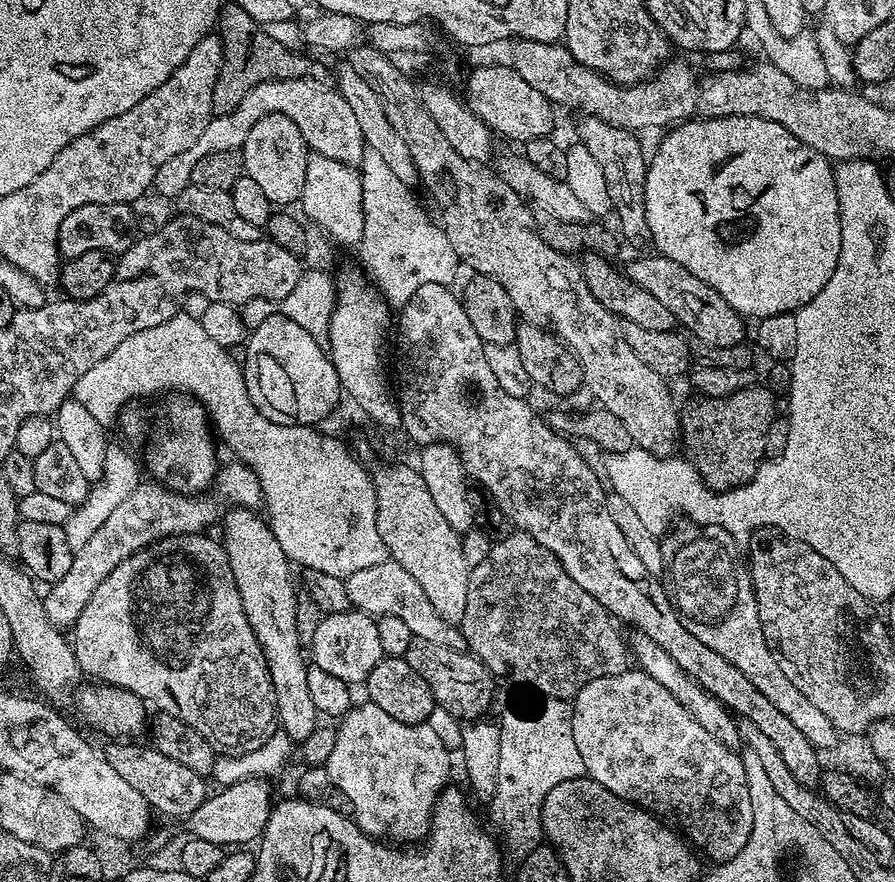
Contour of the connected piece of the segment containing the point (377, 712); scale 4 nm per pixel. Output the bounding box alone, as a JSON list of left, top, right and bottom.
[326,702,452,842]

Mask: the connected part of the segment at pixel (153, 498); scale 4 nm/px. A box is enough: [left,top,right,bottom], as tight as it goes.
[43,482,216,629]

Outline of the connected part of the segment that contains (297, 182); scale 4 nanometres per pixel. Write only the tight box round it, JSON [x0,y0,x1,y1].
[244,114,310,206]

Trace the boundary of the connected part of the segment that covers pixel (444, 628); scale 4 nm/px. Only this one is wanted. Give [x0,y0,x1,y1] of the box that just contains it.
[344,558,465,649]

